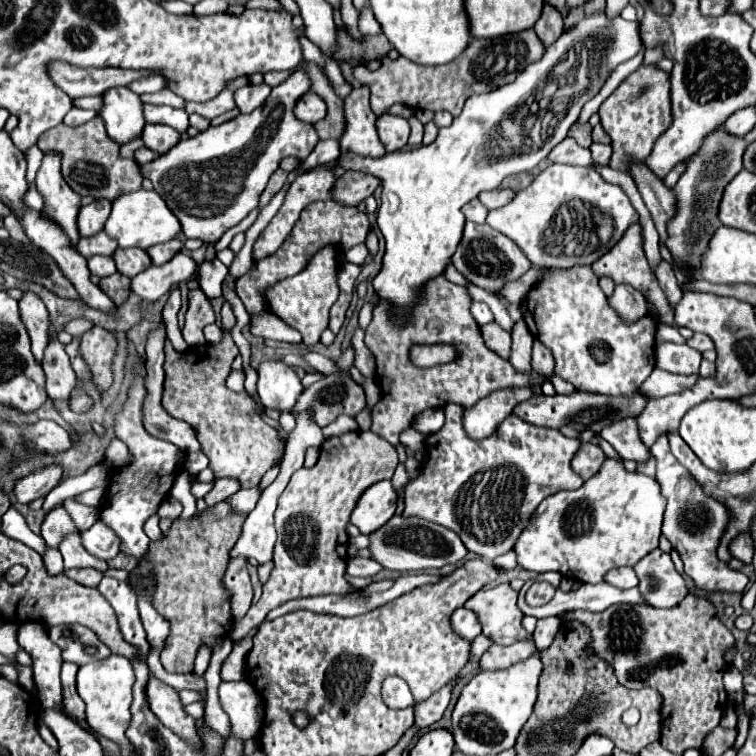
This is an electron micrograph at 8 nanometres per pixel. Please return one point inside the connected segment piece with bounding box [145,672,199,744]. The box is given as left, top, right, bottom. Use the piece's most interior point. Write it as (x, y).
(164, 701)

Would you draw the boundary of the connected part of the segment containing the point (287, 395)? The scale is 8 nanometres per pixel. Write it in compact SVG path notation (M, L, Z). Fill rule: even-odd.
M281 360L263 362L257 370L257 392L263 406L277 408L281 412L295 406L299 394L303 392L297 372Z

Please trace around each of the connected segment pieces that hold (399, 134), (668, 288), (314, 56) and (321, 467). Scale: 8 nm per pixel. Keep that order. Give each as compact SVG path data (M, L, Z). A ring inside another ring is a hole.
M393 114L379 116L377 118L377 132L379 132L379 138L385 144L387 152L395 152L395 150L401 150L407 146L409 124L401 116L393 116Z
M661 258L661 262L657 264L655 268L655 276L659 280L659 284L663 286L667 298L671 298L671 306L677 306L679 302L679 296L681 296L681 288L677 284L677 278L675 278L675 272L673 272L673 266Z
M302 36L299 39L299 43L301 44L304 60L315 62L319 68L323 70L323 74L327 74L327 72L325 72L325 61L320 49L310 42L305 36Z
M351 432L351 434L343 434L343 436L335 436L335 438L327 438L321 446L321 454L315 466L311 468L301 468L297 470L287 488L283 490L277 510L275 510L275 528L277 528L277 544L275 544L275 568L269 576L269 580L263 586L263 596L257 604L253 604L249 608L249 612L237 620L233 624L233 630L229 634L229 638L233 640L241 640L249 634L251 628L255 628L257 624L261 624L265 620L265 616L269 614L269 610L277 608L279 604L293 600L293 598L305 598L305 596L321 596L321 594L349 594L351 586L345 580L345 568L347 568L347 524L349 524L349 516L359 500L359 496L373 486L375 482L381 480L391 480L393 472L397 468L397 452L389 442L383 442L383 438L379 438L377 434L369 432Z

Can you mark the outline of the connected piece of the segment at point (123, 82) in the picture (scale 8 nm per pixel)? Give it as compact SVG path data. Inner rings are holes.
M49 62L47 74L67 96L99 96L107 88L127 86L129 82L147 76L135 74L135 70L111 70L111 68L77 68L67 62Z

